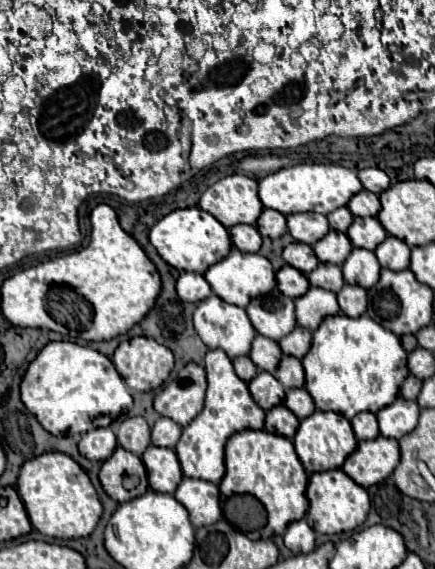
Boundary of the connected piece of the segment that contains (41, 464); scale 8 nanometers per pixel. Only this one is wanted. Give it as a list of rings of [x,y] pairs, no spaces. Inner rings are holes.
[[[46,452],[26,462],[18,476],[18,494],[26,506],[32,526],[52,538],[74,540],[86,538],[94,532],[102,516],[102,502],[78,462],[62,452]]]

